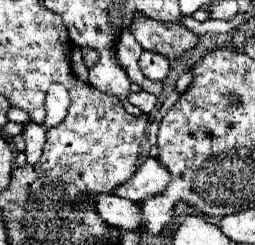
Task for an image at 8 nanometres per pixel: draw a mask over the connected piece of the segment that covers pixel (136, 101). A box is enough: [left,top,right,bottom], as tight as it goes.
[128,92,158,114]

